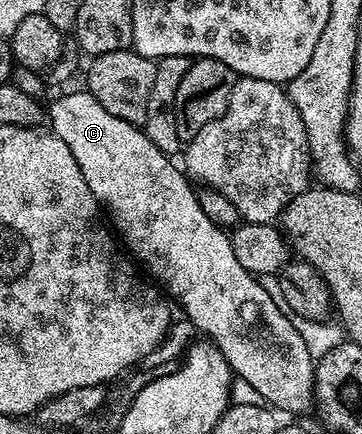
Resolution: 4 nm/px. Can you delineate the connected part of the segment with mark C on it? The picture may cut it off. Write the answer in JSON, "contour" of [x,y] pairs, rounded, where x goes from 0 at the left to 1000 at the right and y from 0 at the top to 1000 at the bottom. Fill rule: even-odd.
{"contour":[[[240,207],[188,212],[180,221],[160,224],[146,235],[144,251],[135,258],[130,251],[127,267],[130,274],[133,267],[144,274],[141,302],[171,318],[182,336],[193,336],[193,355],[204,355],[204,373],[215,373],[215,392],[227,392],[238,429],[249,429],[260,456],[285,472],[296,495],[298,488],[309,495],[323,525],[318,532],[343,541],[356,571],[351,578],[409,615],[406,634],[478,694],[486,689],[497,698],[522,742],[547,763],[575,772],[566,776],[597,795],[613,825],[624,825],[624,834],[641,846],[644,859],[702,889],[713,908],[724,908],[732,933],[776,952],[859,942],[867,931],[862,892],[873,869],[867,829],[826,774],[809,730],[785,710],[762,705],[754,689],[724,668],[715,643],[691,634],[660,608],[657,594],[646,594],[638,541],[580,512],[569,493],[558,493],[558,475],[547,475],[522,408],[494,385],[486,389],[475,380],[478,362],[436,346],[436,336],[414,327],[395,293],[337,272],[315,272],[304,253],[282,253],[282,235],[271,235],[271,226],[260,226]]]}

